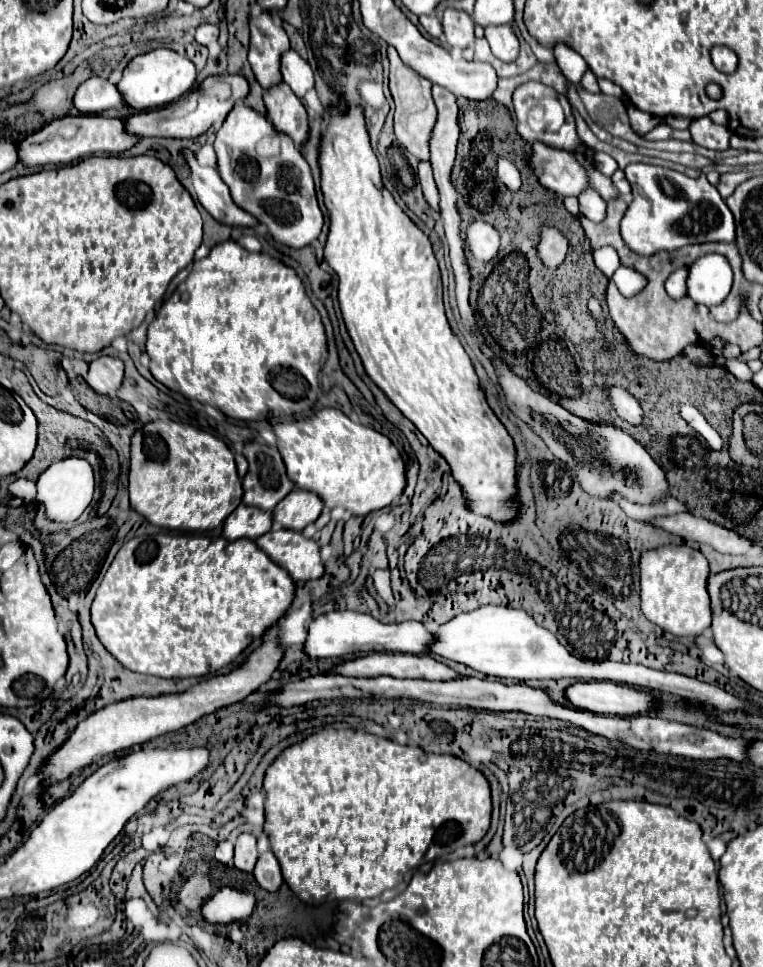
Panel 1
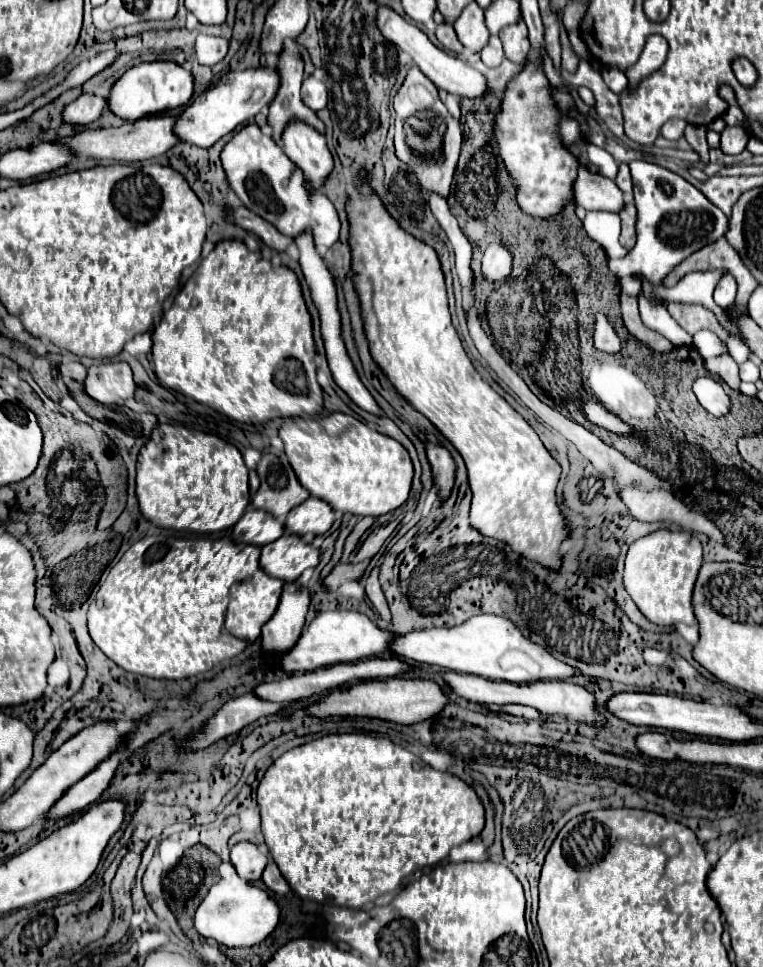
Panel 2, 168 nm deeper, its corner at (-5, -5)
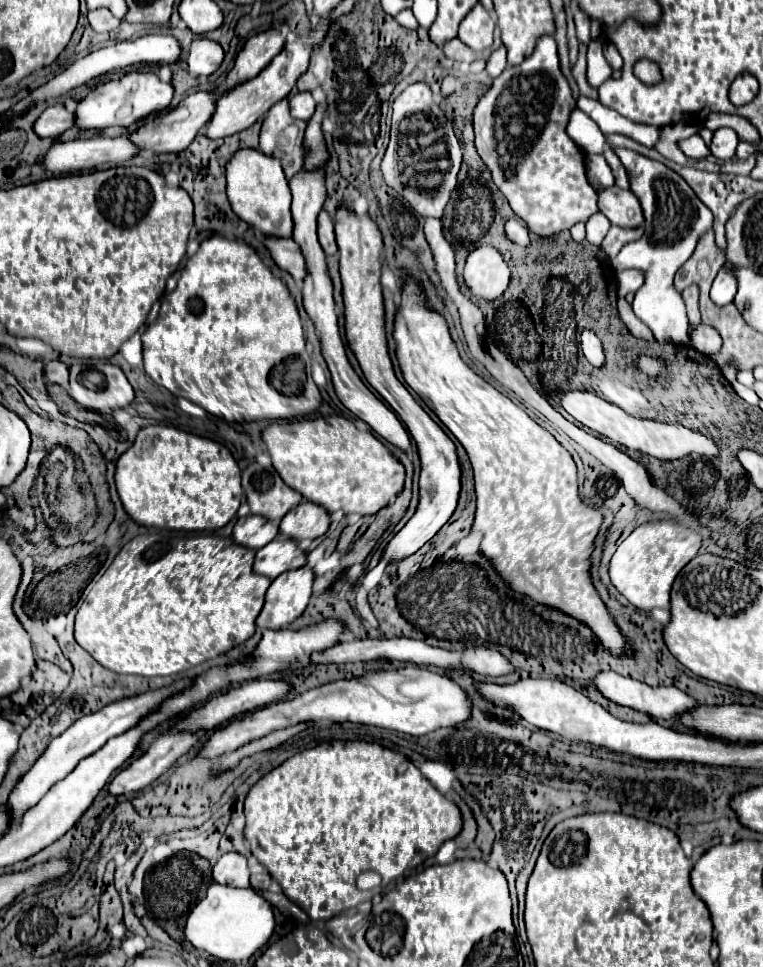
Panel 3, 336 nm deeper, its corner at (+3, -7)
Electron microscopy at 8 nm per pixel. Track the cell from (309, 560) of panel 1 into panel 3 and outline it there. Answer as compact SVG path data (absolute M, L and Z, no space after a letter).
M274 539L256 553L254 571L276 579L280 573L306 565L306 553L292 539Z

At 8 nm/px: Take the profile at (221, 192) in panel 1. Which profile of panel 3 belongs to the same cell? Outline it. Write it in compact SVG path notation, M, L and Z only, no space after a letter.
M268 237L266 239L266 247L272 253L272 259L276 261L276 265L280 269L286 269L294 281L298 283L298 287L302 285L304 277L308 275L308 267L306 267L306 259L302 255L300 245L296 245L294 239L276 239L276 237Z

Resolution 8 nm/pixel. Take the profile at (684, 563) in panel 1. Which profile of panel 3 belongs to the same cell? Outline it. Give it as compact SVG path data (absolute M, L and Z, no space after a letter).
M674 519L650 521L634 529L610 561L612 585L638 609L670 609L670 589L680 569L692 561L702 545L702 535Z

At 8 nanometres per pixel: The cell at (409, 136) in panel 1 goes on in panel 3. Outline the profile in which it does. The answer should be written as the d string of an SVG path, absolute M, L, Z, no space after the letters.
M414 83L406 87L394 101L390 143L380 165L386 185L402 195L414 213L442 219L444 207L450 201L450 193L458 183L460 163L462 149L454 135L452 123L434 101L430 87L426 83Z

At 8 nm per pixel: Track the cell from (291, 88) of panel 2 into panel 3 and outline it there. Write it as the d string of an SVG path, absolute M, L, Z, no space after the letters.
M288 101L276 103L262 125L260 131L260 151L282 163L286 179L292 179L304 161L304 139L306 123L290 117Z

